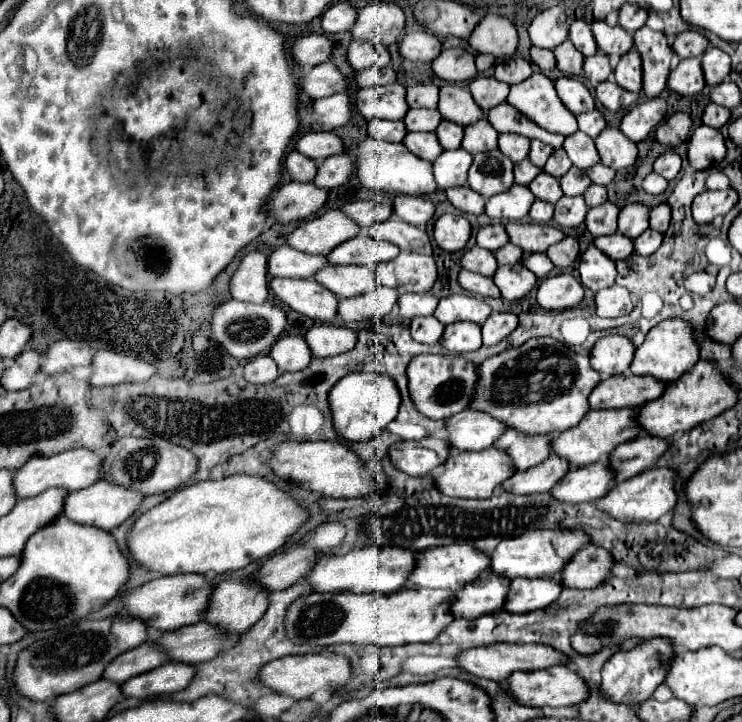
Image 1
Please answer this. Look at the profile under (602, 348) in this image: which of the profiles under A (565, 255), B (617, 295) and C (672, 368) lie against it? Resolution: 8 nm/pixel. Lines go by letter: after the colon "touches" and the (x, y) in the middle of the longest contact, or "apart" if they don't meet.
A: apart
B: apart
C: touches (632, 360)

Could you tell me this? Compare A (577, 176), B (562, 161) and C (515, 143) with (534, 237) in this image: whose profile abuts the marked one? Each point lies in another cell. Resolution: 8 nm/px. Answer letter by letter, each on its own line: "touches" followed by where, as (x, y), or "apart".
A: apart
B: apart
C: apart

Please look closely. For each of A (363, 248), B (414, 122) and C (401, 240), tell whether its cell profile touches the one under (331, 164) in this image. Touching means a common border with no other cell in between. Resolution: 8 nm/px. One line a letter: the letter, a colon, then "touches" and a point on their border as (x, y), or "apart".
A: apart
B: apart
C: apart

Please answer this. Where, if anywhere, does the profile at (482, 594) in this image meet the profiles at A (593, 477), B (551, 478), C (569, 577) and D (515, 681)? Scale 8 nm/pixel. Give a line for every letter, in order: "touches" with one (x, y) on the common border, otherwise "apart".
A: apart
B: apart
C: apart
D: apart

